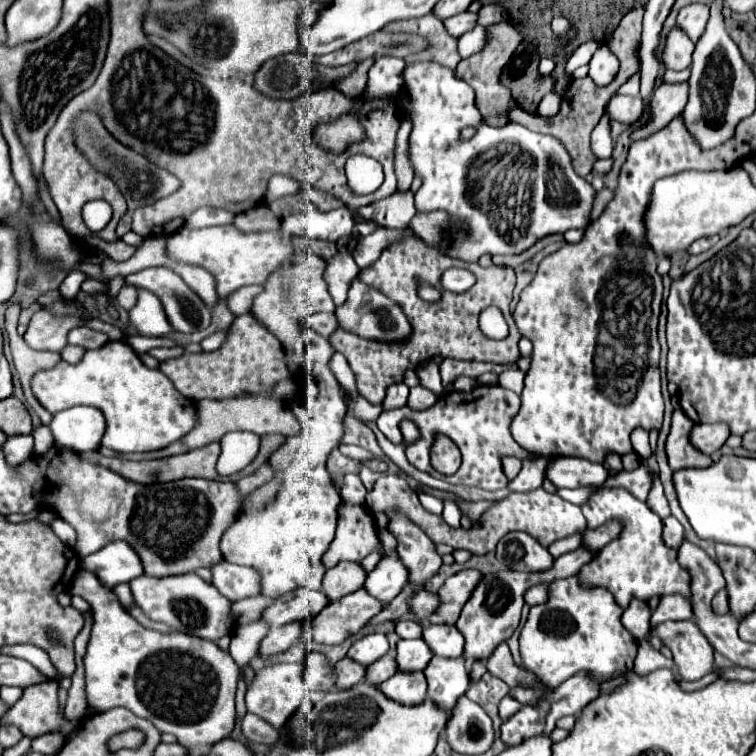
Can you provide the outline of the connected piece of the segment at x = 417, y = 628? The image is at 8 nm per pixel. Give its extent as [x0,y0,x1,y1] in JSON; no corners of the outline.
[396,619,422,639]

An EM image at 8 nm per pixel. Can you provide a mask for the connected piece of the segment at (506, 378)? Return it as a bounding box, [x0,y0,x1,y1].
[498,369,525,395]

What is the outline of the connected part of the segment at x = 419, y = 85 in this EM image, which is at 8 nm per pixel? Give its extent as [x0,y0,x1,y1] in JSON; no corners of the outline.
[402,61,594,261]

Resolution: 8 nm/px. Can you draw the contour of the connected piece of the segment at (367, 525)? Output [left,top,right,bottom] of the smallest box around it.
[322,503,386,569]

